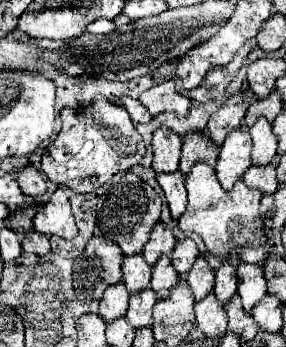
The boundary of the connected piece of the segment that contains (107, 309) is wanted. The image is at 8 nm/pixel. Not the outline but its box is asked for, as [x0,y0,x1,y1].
[99,283,129,323]

